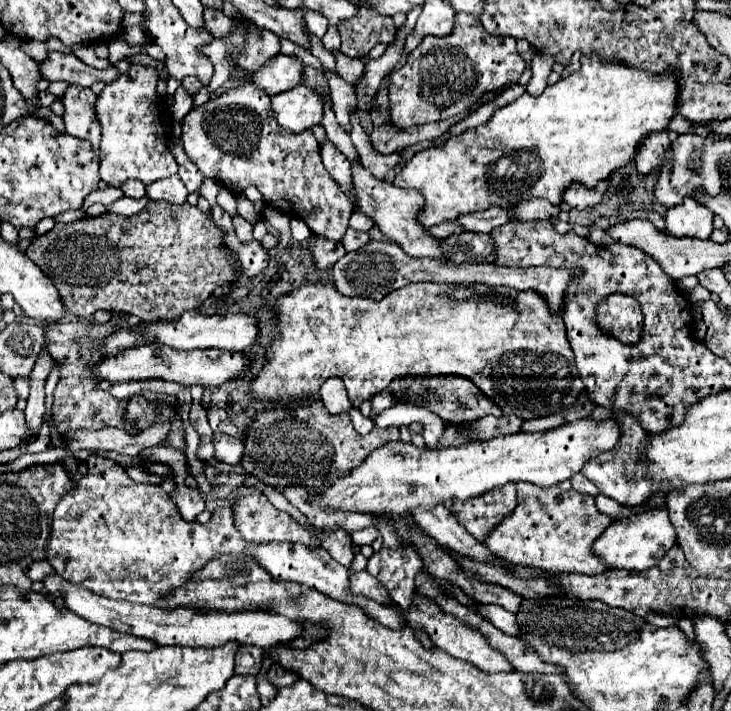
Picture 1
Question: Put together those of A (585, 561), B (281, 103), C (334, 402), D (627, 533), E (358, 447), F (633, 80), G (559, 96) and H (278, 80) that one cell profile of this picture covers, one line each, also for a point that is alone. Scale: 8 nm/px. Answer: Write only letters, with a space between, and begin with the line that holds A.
A
B
C
D
E
F G
H

